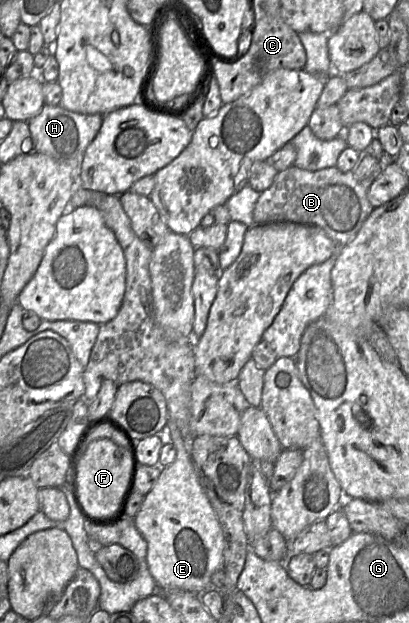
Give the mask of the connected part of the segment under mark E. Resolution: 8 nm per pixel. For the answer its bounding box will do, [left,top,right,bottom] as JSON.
[133,425,225,594]

